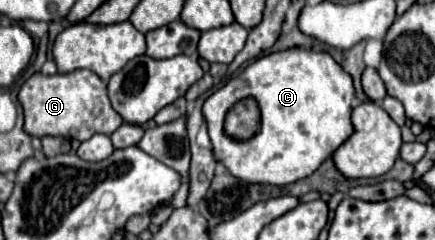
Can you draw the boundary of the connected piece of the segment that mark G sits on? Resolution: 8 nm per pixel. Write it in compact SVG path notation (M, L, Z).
M74 70L68 74L46 76L42 72L32 74L20 88L18 100L24 108L24 130L30 136L72 136L80 142L92 134L112 134L124 124L120 114L110 106L106 84L90 70Z

